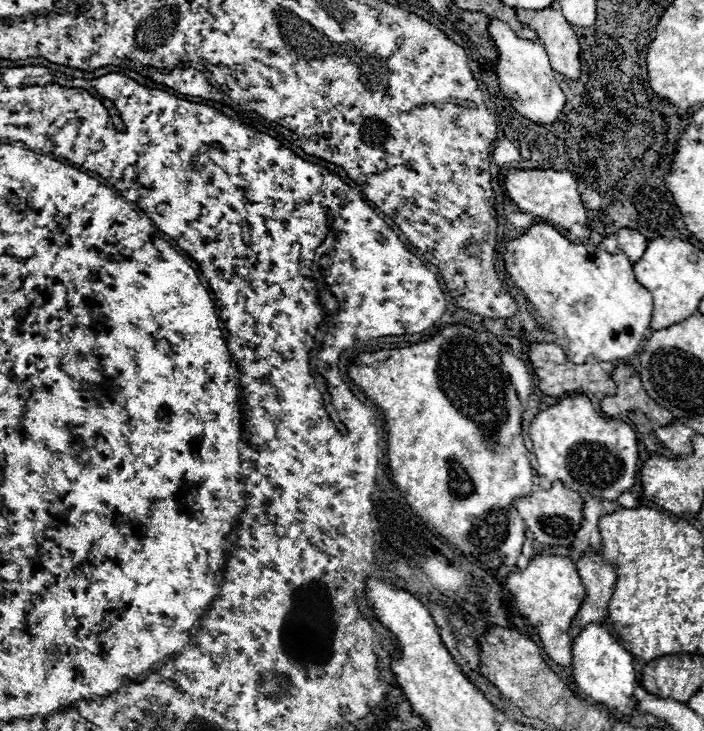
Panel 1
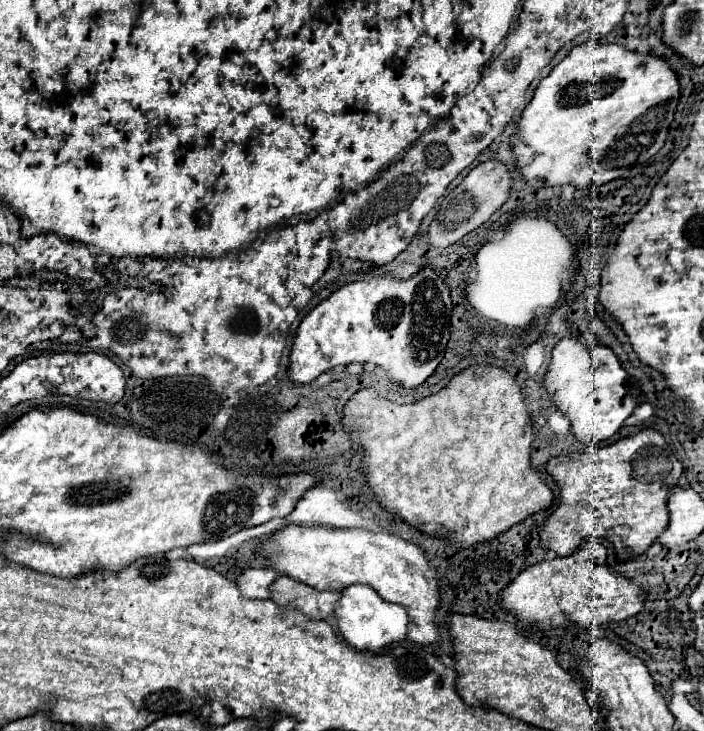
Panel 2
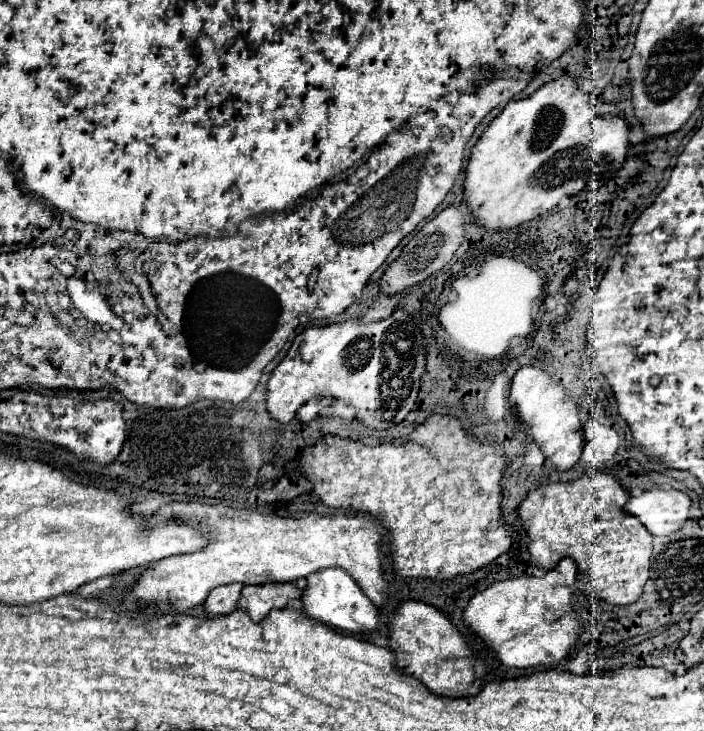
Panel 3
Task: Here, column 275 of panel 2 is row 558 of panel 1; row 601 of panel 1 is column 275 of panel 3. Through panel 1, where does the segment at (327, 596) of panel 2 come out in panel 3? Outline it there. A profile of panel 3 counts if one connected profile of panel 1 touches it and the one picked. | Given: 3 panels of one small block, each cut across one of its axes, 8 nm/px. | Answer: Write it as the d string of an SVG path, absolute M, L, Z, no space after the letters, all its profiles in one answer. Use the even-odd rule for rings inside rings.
M306 580L300 582L284 582L284 584L260 584L260 586L244 586L238 608L246 610L254 622L262 620L270 610L288 606L290 600L300 600L306 590Z

